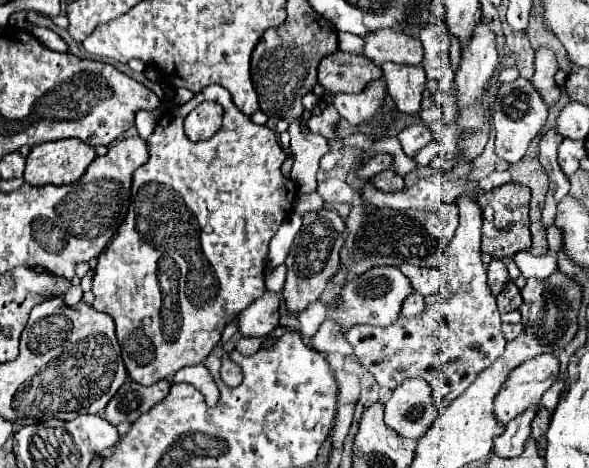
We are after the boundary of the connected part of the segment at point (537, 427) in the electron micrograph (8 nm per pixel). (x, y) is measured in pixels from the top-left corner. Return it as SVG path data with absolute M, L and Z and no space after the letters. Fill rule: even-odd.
M539 408L539 412L537 412L535 420L531 422L531 438L539 440L539 438L541 438L541 436L547 432L547 424L549 424L549 418L551 418L549 410L547 410L547 408Z

